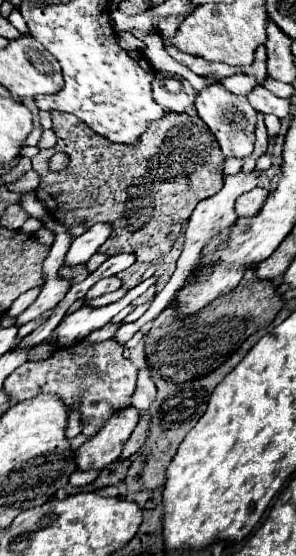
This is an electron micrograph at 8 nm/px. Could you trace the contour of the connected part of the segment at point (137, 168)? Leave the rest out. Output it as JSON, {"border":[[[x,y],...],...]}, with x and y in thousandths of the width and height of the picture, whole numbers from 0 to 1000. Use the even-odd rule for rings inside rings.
{"border":[[[172,201],[172,209],[179,209],[179,237],[193,241],[193,259],[186,259],[179,266],[166,266],[166,270],[139,270],[139,273],[105,288],[105,291],[111,291],[111,306],[139,317],[139,331],[132,331],[132,338],[118,342],[118,349],[125,349],[125,356],[152,367],[166,388],[186,392],[186,396],[199,396],[206,403],[220,403],[220,406],[233,410],[233,417],[240,417],[247,428],[260,428],[274,417],[301,414],[301,410],[307,410],[314,403],[328,403],[328,399],[361,399],[361,403],[375,403],[375,406],[382,406],[382,424],[361,432],[361,450],[368,450],[361,460],[395,460],[395,457],[429,453],[429,457],[449,457],[449,460],[463,464],[463,471],[530,471],[530,468],[544,468],[544,464],[564,460],[571,450],[584,446],[591,432],[605,428],[605,417],[611,417],[618,399],[645,388],[645,378],[652,378],[679,360],[693,360],[693,356],[733,349],[733,342],[747,342],[747,335],[753,335],[753,295],[760,295],[760,281],[753,281],[753,273],[747,273],[747,263],[740,263],[726,241],[693,227],[693,219],[679,219],[672,209],[571,201],[571,205],[557,205],[557,209],[537,212],[537,216],[524,216],[524,219],[503,227],[503,234],[476,245],[476,252],[470,252],[463,263],[382,259],[382,255],[368,255],[361,248],[341,248],[334,241],[314,241],[314,234],[301,234],[267,212],[247,212],[247,205]],[[179,273],[220,273],[220,277],[226,277],[233,295],[226,295],[220,306],[206,306],[206,309],[166,306],[166,288],[172,288]]]}

